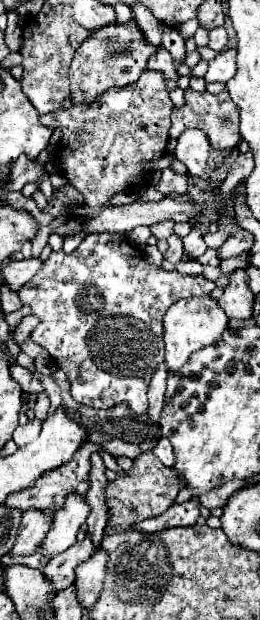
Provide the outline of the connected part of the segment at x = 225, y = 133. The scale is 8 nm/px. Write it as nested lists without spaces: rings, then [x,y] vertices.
[[[187,88],[185,100],[187,104],[183,108],[171,112],[171,128],[169,128],[171,138],[179,138],[181,132],[185,132],[187,128],[199,128],[209,136],[209,142],[213,148],[231,150],[239,144],[239,114],[227,90],[223,90],[221,94],[209,94],[209,92],[195,92]]]

